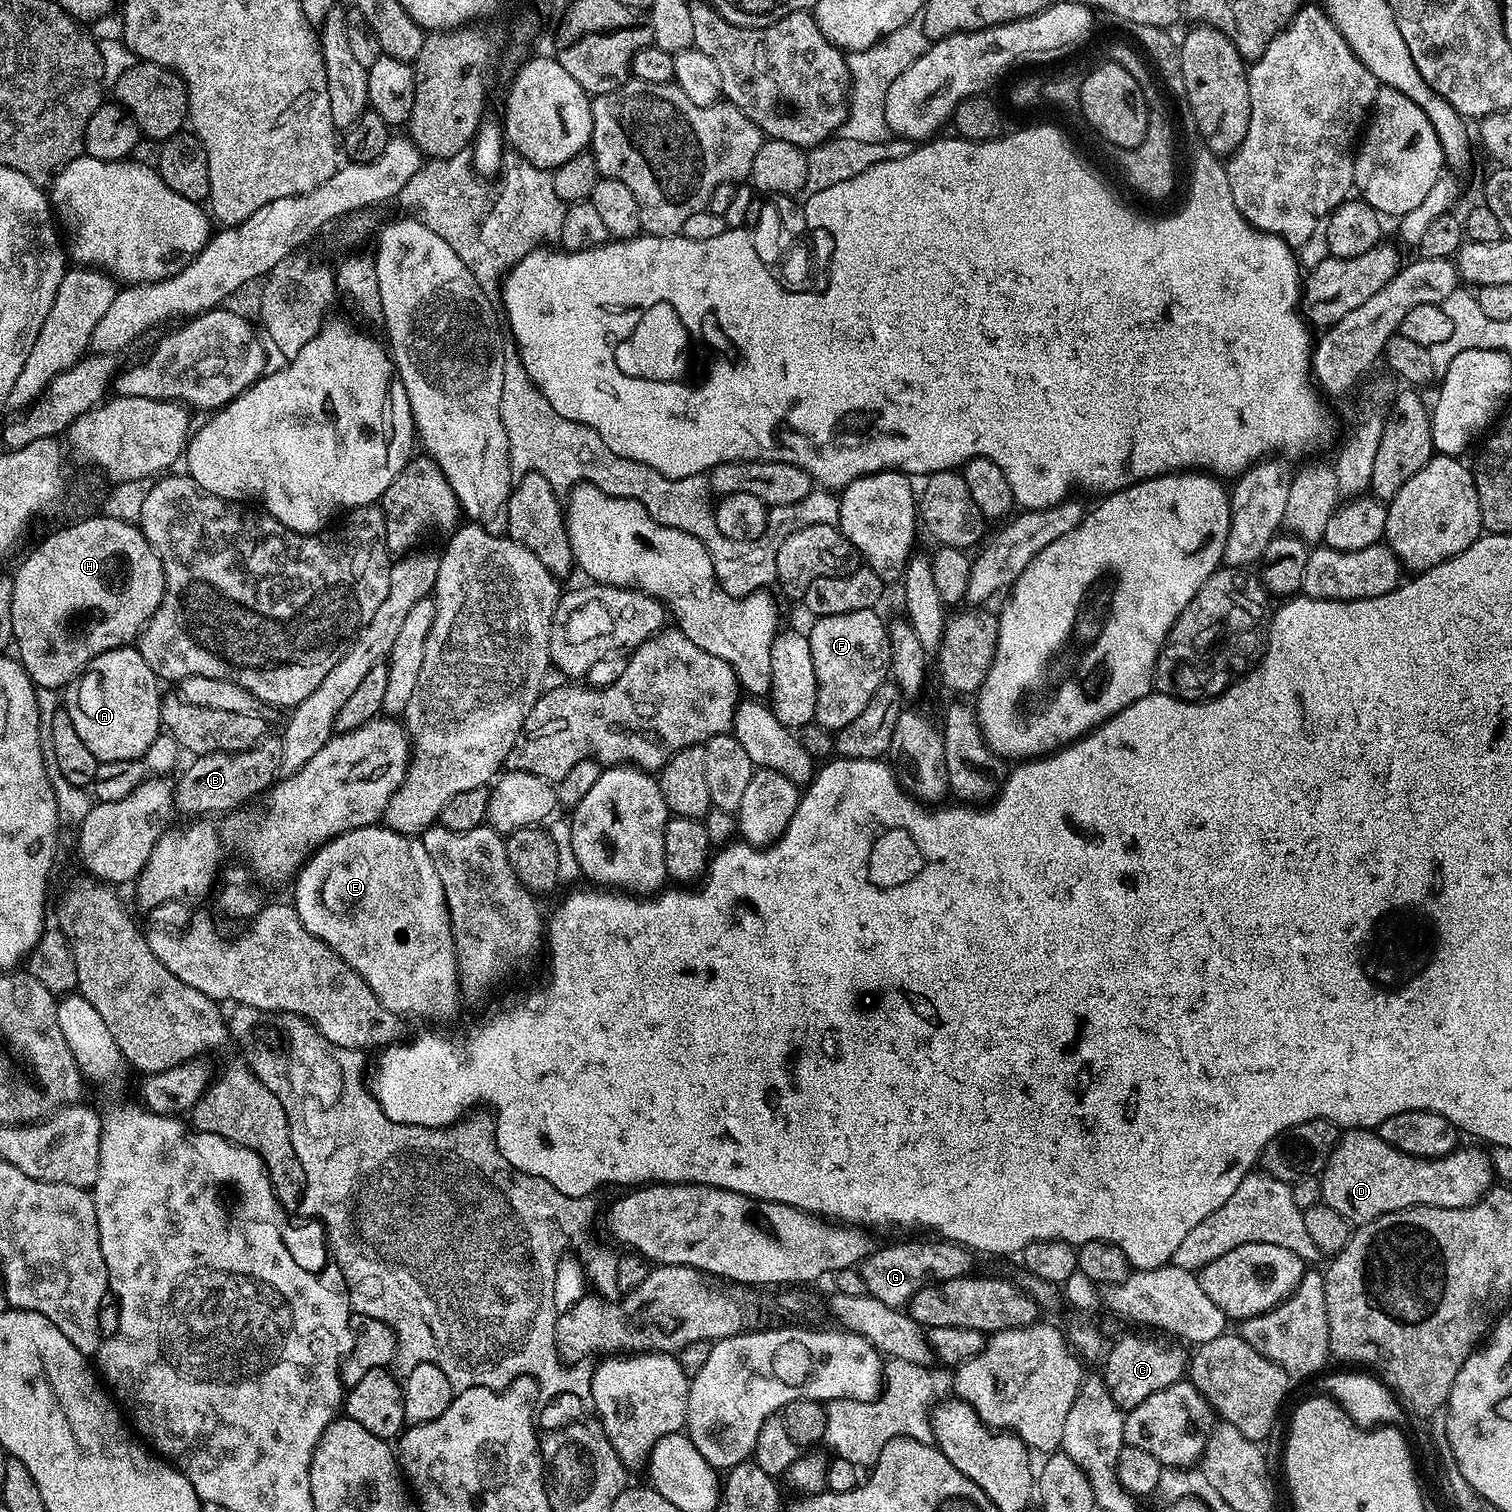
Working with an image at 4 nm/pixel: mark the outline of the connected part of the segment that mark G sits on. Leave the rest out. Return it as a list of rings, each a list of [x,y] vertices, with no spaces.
[[[937,1241],[936,1244],[898,1244],[894,1248],[873,1251],[863,1265],[862,1273],[871,1295],[886,1306],[907,1309],[929,1286],[958,1280],[973,1271],[973,1253],[962,1244]]]

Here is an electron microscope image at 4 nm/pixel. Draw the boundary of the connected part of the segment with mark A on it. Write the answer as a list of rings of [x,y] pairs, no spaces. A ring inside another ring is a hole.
[[[125,646],[98,654],[98,658],[84,669],[78,683],[67,685],[67,692],[66,711],[70,714],[70,722],[74,722],[78,738],[86,742],[96,760],[138,760],[162,735],[162,681],[150,666],[146,666],[146,658],[142,658],[139,647]]]

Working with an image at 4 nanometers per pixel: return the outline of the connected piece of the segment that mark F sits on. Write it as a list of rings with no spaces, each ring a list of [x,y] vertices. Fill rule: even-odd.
[[[867,608],[850,614],[834,614],[822,616],[815,621],[812,632],[807,633],[810,650],[814,654],[816,670],[816,719],[815,723],[833,730],[850,726],[866,706],[870,706],[870,698],[874,698],[874,690],[882,686],[890,676],[892,655],[890,654],[890,638],[888,624],[879,616],[879,611]]]

